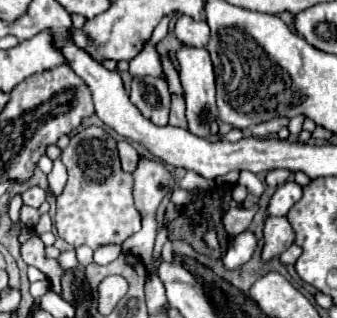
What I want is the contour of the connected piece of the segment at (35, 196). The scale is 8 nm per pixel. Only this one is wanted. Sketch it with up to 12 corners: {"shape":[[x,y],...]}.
{"shape":[[30,187],[22,193],[24,203],[40,207],[46,193],[40,187]]}

